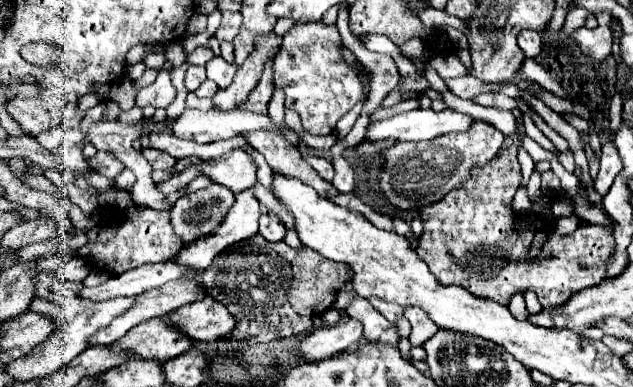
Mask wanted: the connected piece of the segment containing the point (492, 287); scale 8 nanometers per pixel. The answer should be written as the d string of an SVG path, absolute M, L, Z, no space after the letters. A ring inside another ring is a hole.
M520 141L500 149L500 153L484 167L472 167L470 179L460 183L456 191L450 191L444 199L426 205L422 209L424 233L418 239L416 251L444 285L464 287L468 293L478 295L480 299L492 299L500 305L508 305L516 293L532 289L542 307L552 309L568 303L574 293L594 287L605 278L606 263L615 249L615 239L612 231L600 225L580 227L570 235L558 237L554 233L554 219L544 219L544 215L538 213L516 213L512 209L512 199L522 181L518 149Z

